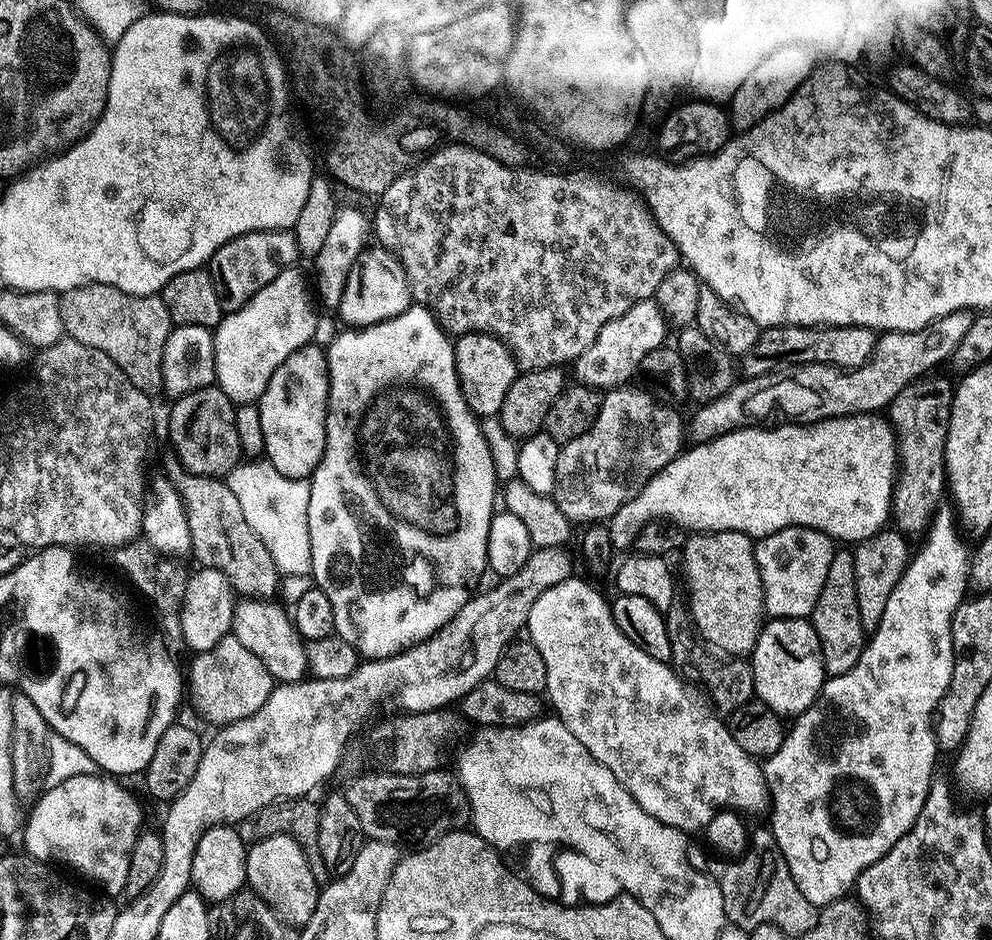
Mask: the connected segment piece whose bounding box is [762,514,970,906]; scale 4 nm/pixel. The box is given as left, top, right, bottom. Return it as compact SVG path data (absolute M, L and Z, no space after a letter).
M937 515L926 534L928 542L921 548L920 553L913 555L908 561L898 586L894 586L894 594L886 602L886 611L882 613L882 622L878 622L876 631L867 637L862 654L858 662L846 674L833 676L825 679L824 687L820 689L818 698L805 712L801 712L795 717L796 724L787 729L782 746L778 754L767 757L763 761L764 780L768 784L768 795L770 797L770 813L772 812L772 825L770 831L780 847L780 853L786 858L786 866L790 866L790 874L794 882L798 882L798 890L810 898L810 902L817 906L823 906L841 899L844 892L855 885L857 878L864 873L878 858L882 858L902 838L916 825L918 814L922 810L922 802L926 802L928 797L928 787L932 784L936 768L936 733L934 731L934 717L936 707L946 694L946 686L950 686L950 674L954 666L954 650L952 649L952 619L954 610L966 599L970 592L968 582L968 566L970 563L969 549L964 549L964 544L960 541L961 533L954 523L951 515Z

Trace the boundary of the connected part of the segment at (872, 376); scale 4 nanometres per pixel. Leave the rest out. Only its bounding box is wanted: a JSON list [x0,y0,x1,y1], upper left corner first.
[686,310,973,444]

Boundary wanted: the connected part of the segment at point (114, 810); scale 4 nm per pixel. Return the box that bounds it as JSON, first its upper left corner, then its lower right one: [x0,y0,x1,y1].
[22,774,144,894]

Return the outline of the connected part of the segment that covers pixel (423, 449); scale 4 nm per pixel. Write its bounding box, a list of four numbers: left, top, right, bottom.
[308,306,498,660]

